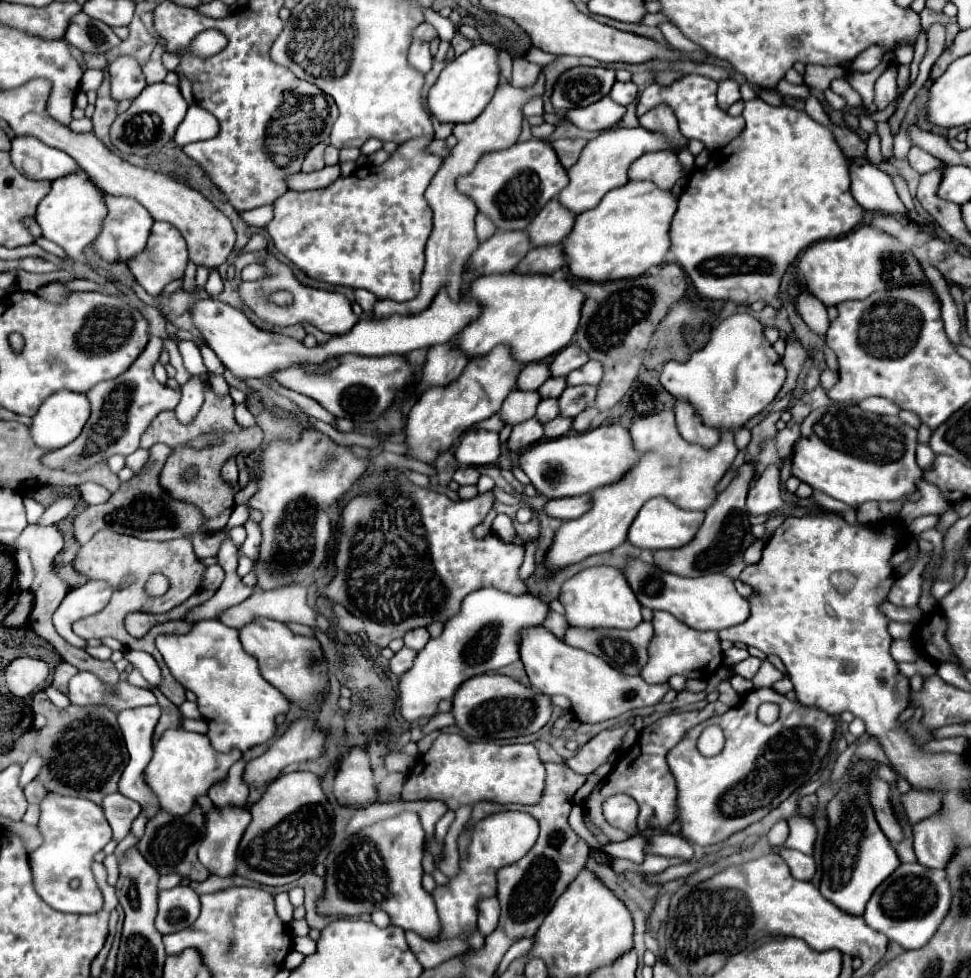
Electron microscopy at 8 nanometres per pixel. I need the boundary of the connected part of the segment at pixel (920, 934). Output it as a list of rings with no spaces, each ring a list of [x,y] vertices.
[[[900,864],[872,894],[872,898],[866,904],[866,912],[864,912],[864,920],[870,928],[882,932],[888,940],[900,944],[904,950],[916,950],[922,948],[936,932],[938,924],[942,922],[942,918],[946,916],[946,910],[950,910],[950,900],[952,900],[952,892],[946,880],[944,870],[932,870],[926,868],[922,864]]]

